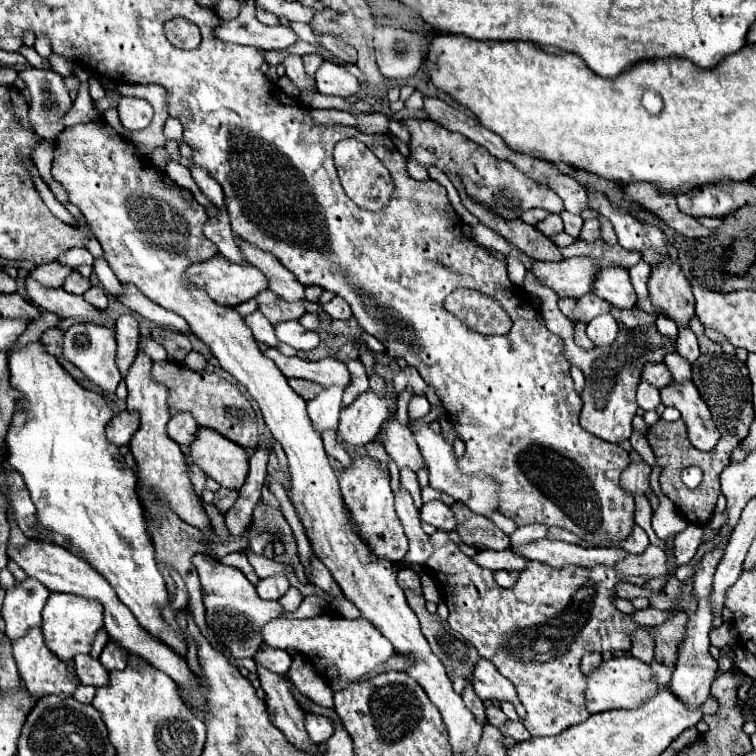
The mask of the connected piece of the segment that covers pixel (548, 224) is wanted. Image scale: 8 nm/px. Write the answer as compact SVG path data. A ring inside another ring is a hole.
M549 215L547 219L543 219L543 221L537 225L537 229L539 229L543 235L551 237L551 235L563 231L563 221L561 221L559 215Z

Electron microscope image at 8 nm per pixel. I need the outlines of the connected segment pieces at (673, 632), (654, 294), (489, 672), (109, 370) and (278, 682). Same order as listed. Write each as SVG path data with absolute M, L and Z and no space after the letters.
M675 613L675 617L663 625L649 627L651 637L655 641L655 661L665 665L669 671L675 671L677 655L679 655L679 643L683 643L687 635L687 613Z
M669 255L653 267L647 287L655 307L659 307L659 311L663 311L667 317L675 319L679 327L687 325L695 315L691 285L683 275L681 265L677 261L671 261Z
M479 659L473 671L473 689L481 699L495 699L495 701L507 701L513 703L519 718L525 718L526 710L520 703L513 683L503 677L497 667L487 661L487 659Z
M79 323L65 331L63 335L63 357L69 359L81 373L93 381L97 387L101 387L105 393L115 393L121 373L115 365L115 333L107 331L107 327L95 327L91 323Z
M257 665L257 673L265 691L267 711L275 727L279 727L295 747L301 747L303 751L317 755L317 747L307 739L307 731L303 725L305 711L295 701L291 683L283 675L277 675L265 669L263 665Z

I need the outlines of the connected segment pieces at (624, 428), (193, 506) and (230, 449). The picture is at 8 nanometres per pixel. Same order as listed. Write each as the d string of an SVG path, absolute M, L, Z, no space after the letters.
M533 273L525 275L525 291L533 293L539 297L541 303L541 315L547 323L547 329L555 335L559 335L565 343L565 355L567 359L581 367L585 373L585 389L581 393L583 399L583 411L581 411L581 427L595 437L609 441L609 443L619 443L623 439L631 437L631 421L637 411L637 401L635 401L635 391L639 385L641 369L647 363L663 363L667 353L675 353L675 341L665 339L655 325L651 327L635 327L635 329L621 329L615 345L609 347L595 347L591 351L583 351L581 347L575 345L573 341L573 327L571 321L559 311L557 307L557 295L551 293L549 287L541 285L539 279L535 279Z
M139 349L139 355L135 359L135 363L129 367L129 373L125 377L127 383L127 409L129 411L137 411L139 413L139 431L133 435L129 449L137 461L137 477L139 477L139 485L137 485L137 493L143 501L143 507L147 509L147 513L151 515L151 521L159 521L165 517L167 511L177 513L185 523L193 525L195 529L203 531L203 545L211 545L209 543L209 533L211 533L211 523L209 517L203 509L201 499L197 497L191 477L189 477L189 465L187 459L181 451L181 447L171 441L167 437L165 425L171 417L169 407L167 407L167 389L159 383L155 383L149 375L151 371L151 359Z
M199 429L191 445L195 463L221 487L241 491L249 473L249 455L243 447L231 443L211 429Z

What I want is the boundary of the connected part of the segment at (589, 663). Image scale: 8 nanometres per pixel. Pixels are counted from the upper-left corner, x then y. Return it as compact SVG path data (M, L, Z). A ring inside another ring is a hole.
M587 653L583 659L581 659L581 671L587 675L591 669L599 667L601 663L601 653Z

